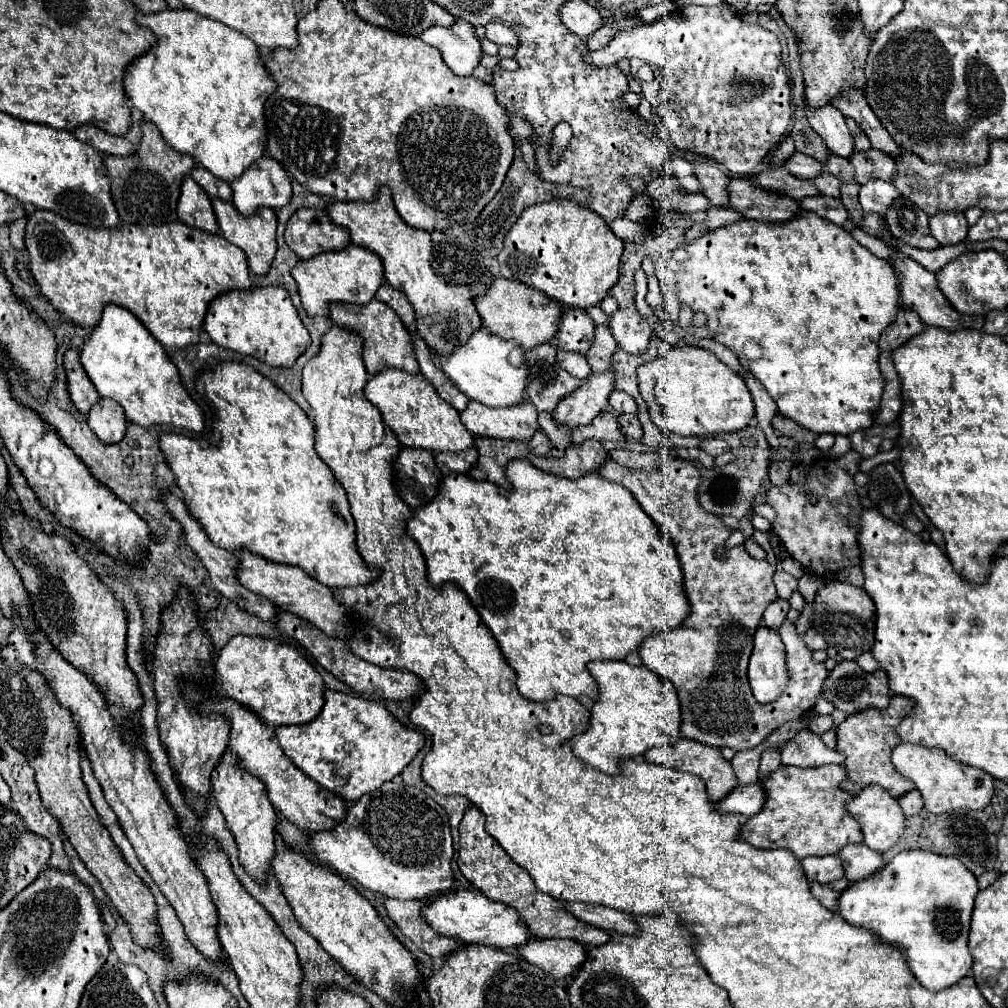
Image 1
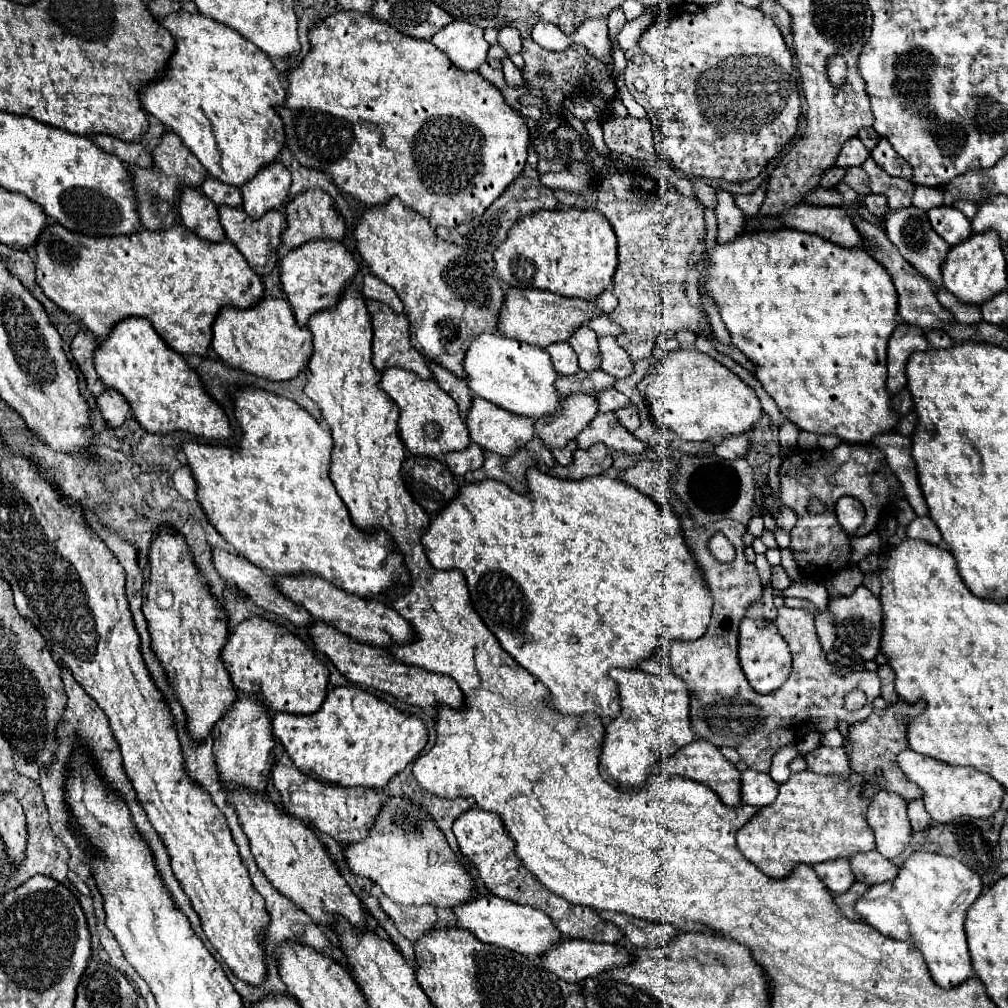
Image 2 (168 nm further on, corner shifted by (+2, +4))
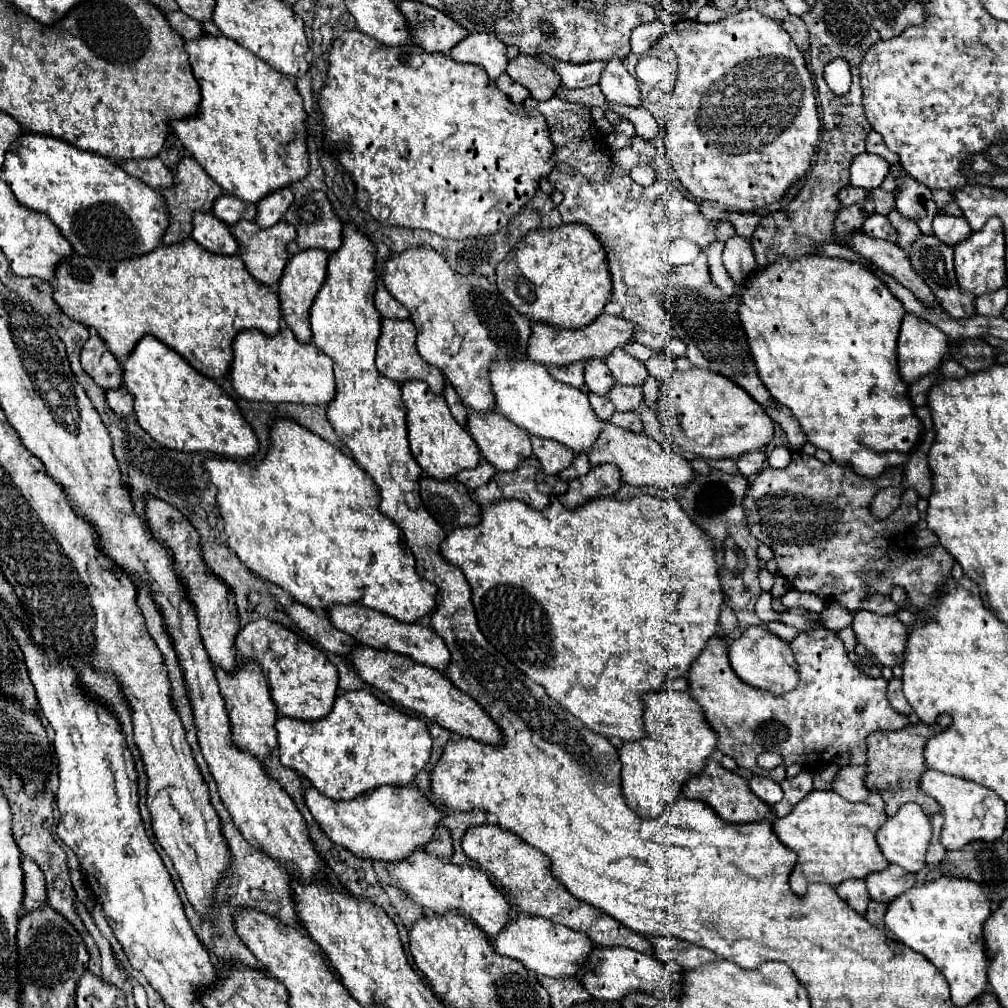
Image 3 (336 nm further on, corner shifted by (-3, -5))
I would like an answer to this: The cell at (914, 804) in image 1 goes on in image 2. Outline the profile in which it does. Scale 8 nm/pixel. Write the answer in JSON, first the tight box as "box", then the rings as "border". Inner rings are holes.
{"box":[907,800,931,830],"border":[[[913,800],[911,804],[907,804],[907,808],[909,808],[909,820],[913,830],[925,830],[931,824],[931,816],[923,808],[921,800]]]}

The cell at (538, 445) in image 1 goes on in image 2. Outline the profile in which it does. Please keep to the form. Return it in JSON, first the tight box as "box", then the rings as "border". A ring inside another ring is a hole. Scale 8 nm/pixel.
{"box":[481,438,553,494],"border":[[[533,438],[527,448],[521,448],[513,456],[501,456],[495,452],[485,452],[485,464],[481,468],[481,478],[493,478],[503,484],[507,484],[511,490],[519,494],[527,494],[527,480],[525,480],[525,470],[537,464],[539,460],[549,460],[553,458],[551,450],[543,444],[543,440]]]}

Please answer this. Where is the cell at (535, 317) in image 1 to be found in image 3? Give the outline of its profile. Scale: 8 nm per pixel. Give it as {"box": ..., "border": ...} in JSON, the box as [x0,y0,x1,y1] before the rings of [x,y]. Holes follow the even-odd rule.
{"box":[528,313,640,367],"border":[[[602,313],[596,321],[592,321],[590,325],[582,327],[582,329],[556,329],[552,325],[542,325],[542,323],[534,323],[532,321],[532,339],[528,343],[528,359],[534,363],[540,363],[544,367],[548,365],[570,365],[576,361],[590,361],[590,359],[606,359],[614,349],[624,349],[630,341],[634,341],[636,333],[640,331],[640,327],[636,323],[626,321],[624,317],[614,317],[608,313]]]}

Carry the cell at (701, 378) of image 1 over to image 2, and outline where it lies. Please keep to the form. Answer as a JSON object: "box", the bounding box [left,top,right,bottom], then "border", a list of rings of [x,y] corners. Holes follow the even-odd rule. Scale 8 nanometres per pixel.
{"box":[637,350,763,440],"border":[[[675,350],[657,362],[649,374],[637,384],[641,398],[647,402],[651,416],[659,428],[675,432],[683,440],[721,440],[733,434],[747,432],[763,414],[759,398],[737,374],[719,364],[715,358],[699,350]]]}

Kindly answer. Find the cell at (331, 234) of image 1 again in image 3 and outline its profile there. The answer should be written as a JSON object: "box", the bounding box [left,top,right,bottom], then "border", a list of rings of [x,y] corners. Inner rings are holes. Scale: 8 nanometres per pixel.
{"box":[284,191,342,255],"border":[[[314,191],[294,201],[284,219],[296,227],[298,237],[288,243],[288,253],[296,255],[306,249],[334,253],[342,245],[342,223],[334,213],[326,193]]]}

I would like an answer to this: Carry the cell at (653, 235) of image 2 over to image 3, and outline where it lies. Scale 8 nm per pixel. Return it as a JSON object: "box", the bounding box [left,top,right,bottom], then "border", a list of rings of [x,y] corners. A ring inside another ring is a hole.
{"box":[524,97,776,407],"border":[[[528,97],[524,101],[528,109],[538,109],[542,117],[546,119],[550,127],[550,139],[554,143],[554,153],[556,153],[556,169],[548,175],[548,181],[554,185],[556,191],[564,195],[564,201],[558,205],[558,211],[562,215],[564,223],[584,223],[596,239],[602,243],[606,251],[606,261],[608,261],[608,273],[612,279],[612,293],[610,297],[618,301],[624,309],[622,317],[640,325],[644,331],[636,335],[636,341],[660,351],[664,343],[672,337],[682,339],[688,345],[688,359],[694,363],[694,367],[708,369],[712,373],[724,375],[726,379],[732,379],[738,387],[742,387],[752,399],[756,399],[762,407],[776,407],[774,399],[770,397],[768,389],[758,377],[754,357],[748,347],[746,333],[742,329],[740,317],[738,317],[738,307],[740,307],[740,295],[724,295],[716,283],[710,277],[708,271],[708,261],[706,261],[706,249],[710,243],[716,241],[716,225],[718,221],[710,221],[700,213],[700,205],[680,193],[678,189],[672,189],[670,193],[656,195],[656,185],[652,187],[642,187],[630,179],[630,167],[644,163],[644,159],[654,159],[656,155],[656,145],[646,143],[642,137],[634,137],[632,143],[624,149],[614,149],[610,147],[604,137],[600,135],[598,127],[592,121],[590,107],[582,103],[570,103],[562,97],[552,97],[548,101],[536,101]],[[676,239],[688,239],[694,245],[698,245],[700,255],[692,263],[672,263],[670,257],[670,245]]]}

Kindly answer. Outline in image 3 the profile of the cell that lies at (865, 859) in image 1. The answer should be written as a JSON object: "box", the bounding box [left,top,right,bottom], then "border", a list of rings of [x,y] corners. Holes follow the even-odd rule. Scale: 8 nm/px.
{"box":[866,865,916,903],"border":[[[890,865],[886,871],[872,873],[866,877],[866,887],[870,897],[880,903],[890,903],[904,891],[916,885],[916,875],[904,871],[898,865]]]}

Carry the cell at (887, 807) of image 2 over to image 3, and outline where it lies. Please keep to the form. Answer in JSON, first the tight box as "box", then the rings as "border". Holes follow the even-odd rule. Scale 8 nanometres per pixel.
{"box":[876,803,932,873],"border":[[[914,803],[900,807],[900,811],[894,817],[888,817],[888,821],[882,825],[882,829],[876,835],[884,857],[890,863],[900,865],[902,869],[906,869],[910,873],[918,873],[926,865],[926,849],[928,849],[930,837],[932,837],[930,817],[926,813],[922,813],[922,809],[916,807]]]}

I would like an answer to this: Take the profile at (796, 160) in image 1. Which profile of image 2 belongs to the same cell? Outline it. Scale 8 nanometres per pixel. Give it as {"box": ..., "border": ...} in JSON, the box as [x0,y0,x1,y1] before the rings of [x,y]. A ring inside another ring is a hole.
{"box":[819,166,843,188],"border":[[[833,166],[833,168],[829,168],[829,170],[825,170],[825,172],[821,174],[819,186],[821,186],[821,188],[835,188],[841,180],[843,180],[843,168]]]}

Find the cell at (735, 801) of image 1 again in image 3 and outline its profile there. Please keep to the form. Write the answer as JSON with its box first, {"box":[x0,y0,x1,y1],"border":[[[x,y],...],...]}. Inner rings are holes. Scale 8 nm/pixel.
{"box":[750,777,782,803],"border":[[[752,777],[750,779],[750,789],[764,801],[764,803],[778,803],[782,799],[782,789],[776,781],[770,777]]]}

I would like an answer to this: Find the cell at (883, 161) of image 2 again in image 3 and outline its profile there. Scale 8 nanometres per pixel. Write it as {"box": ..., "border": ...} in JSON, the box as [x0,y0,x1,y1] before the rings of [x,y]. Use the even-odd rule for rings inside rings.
{"box":[890,165,938,235],"border":[[[892,165],[890,171],[900,179],[900,187],[896,191],[896,209],[900,215],[916,221],[920,231],[924,235],[934,235],[932,231],[932,219],[938,213],[936,203],[932,201],[932,195],[928,187],[912,181],[906,173],[902,173],[900,165]]]}

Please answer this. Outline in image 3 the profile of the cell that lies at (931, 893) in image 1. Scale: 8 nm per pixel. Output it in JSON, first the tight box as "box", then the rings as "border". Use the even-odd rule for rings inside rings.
{"box":[884,877,990,1007],"border":[[[940,877],[936,881],[912,887],[896,897],[896,901],[888,903],[884,923],[900,943],[922,953],[946,977],[952,1003],[964,1007],[980,997],[988,985],[988,953],[982,933],[988,917],[990,899],[982,893],[978,883],[958,877]]]}

